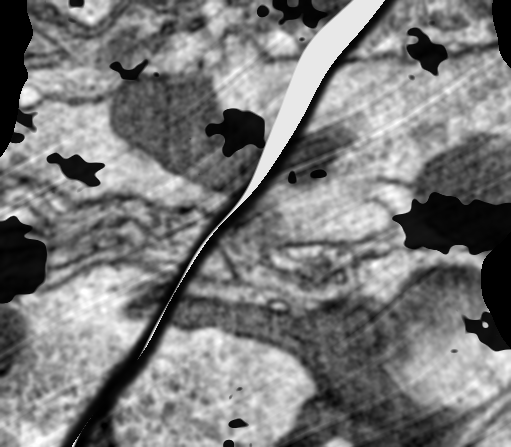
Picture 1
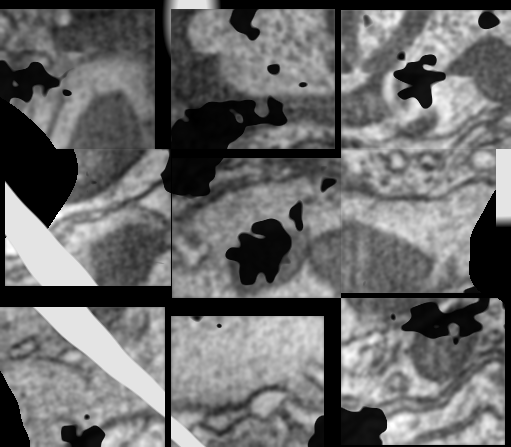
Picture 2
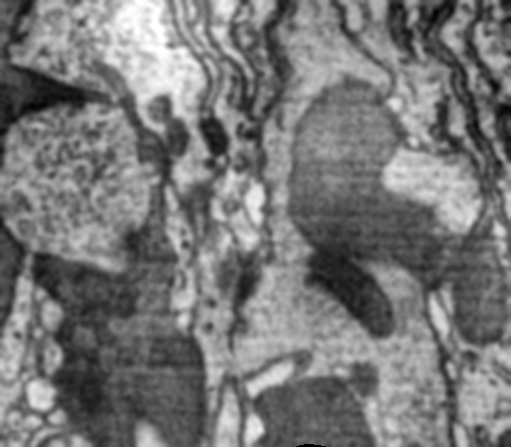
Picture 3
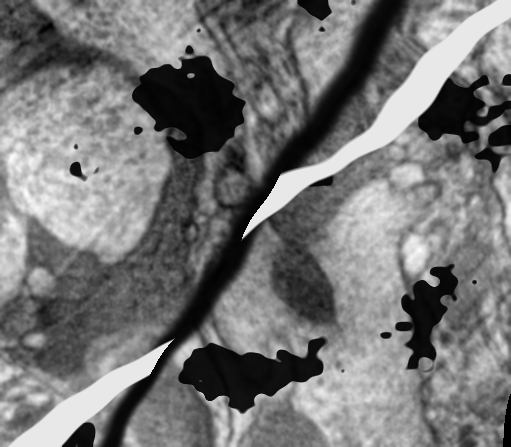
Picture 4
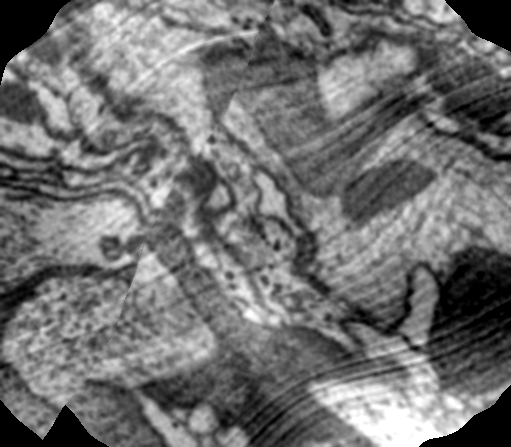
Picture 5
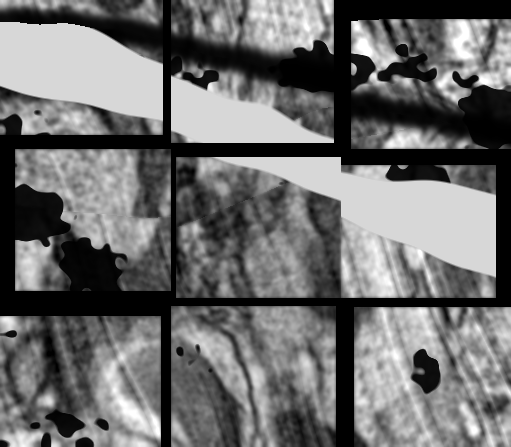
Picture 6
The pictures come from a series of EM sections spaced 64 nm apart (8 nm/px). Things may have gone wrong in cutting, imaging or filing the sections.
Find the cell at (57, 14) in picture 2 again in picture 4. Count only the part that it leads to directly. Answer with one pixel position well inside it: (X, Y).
(35, 340)

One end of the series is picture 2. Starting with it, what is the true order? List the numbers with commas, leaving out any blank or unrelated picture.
2, 6, 4, 1, 5, 3

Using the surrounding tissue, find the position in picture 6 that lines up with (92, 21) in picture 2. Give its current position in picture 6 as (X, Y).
(53, 370)

